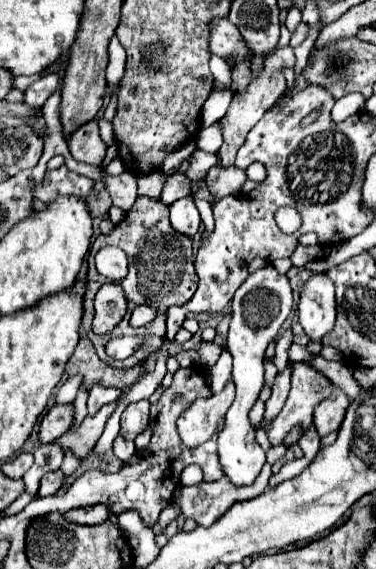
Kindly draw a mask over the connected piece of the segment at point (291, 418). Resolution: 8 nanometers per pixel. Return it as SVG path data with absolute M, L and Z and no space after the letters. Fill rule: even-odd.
M291 363L291 369L293 369L293 371L291 371L291 391L289 391L287 403L285 403L279 419L275 419L273 427L271 427L269 433L267 433L267 435L269 435L269 441L271 441L273 445L283 443L283 439L291 433L293 427L299 427L299 429L305 433L305 431L313 425L313 411L315 411L315 407L317 407L323 399L327 399L327 397L333 393L333 389L335 389L333 381L331 381L323 371L319 371L317 367L313 367L313 365L309 365L309 363Z

